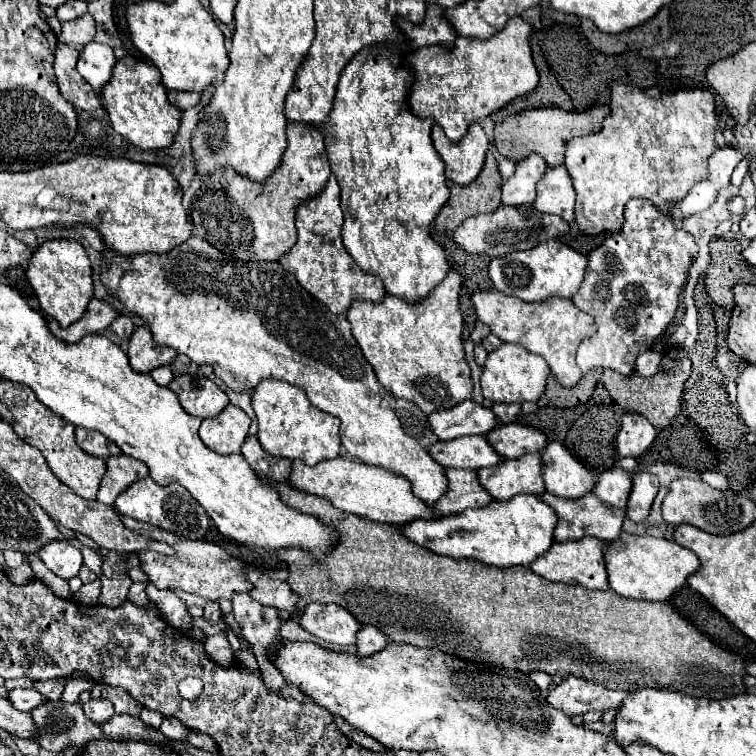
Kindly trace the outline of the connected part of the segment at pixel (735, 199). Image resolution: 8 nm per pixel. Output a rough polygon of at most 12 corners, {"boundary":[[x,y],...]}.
{"boundary":[[740,193],[728,198],[732,223],[744,215],[745,201]]}

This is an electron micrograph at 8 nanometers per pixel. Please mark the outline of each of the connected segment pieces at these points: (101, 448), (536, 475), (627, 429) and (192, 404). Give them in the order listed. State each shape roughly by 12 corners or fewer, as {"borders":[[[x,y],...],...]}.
{"borders":[[[77,427],[77,445],[95,457],[121,455],[99,431]],[[539,453],[481,469],[497,501],[545,491]],[[639,413],[621,417],[617,451],[639,457],[657,437],[657,429]],[[181,375],[169,383],[181,407],[201,419],[229,405],[207,377]]]}

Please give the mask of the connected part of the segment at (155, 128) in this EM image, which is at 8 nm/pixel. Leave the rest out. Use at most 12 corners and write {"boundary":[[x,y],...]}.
{"boundary":[[117,59],[103,97],[113,129],[141,149],[171,147],[181,111],[161,75]]}

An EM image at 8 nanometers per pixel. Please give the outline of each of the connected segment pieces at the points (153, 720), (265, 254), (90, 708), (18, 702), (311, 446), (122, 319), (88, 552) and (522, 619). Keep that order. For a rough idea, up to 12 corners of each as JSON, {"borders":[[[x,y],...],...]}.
{"borders":[[[149,709],[141,711],[141,721],[157,729],[163,721],[163,715]],[[289,121],[263,183],[223,167],[189,207],[225,255],[277,261],[295,207],[331,175],[317,127]],[[91,699],[83,711],[95,723],[115,715],[107,699]],[[11,689],[7,699],[19,711],[45,701],[35,689]],[[285,381],[251,389],[261,447],[315,465],[341,421]],[[119,315],[111,331],[121,339],[133,333],[133,321],[127,315]],[[81,549],[83,564],[101,576],[101,558],[92,549]],[[279,483],[341,533],[289,565],[389,641],[607,689],[745,693],[669,603],[435,555]]]}

